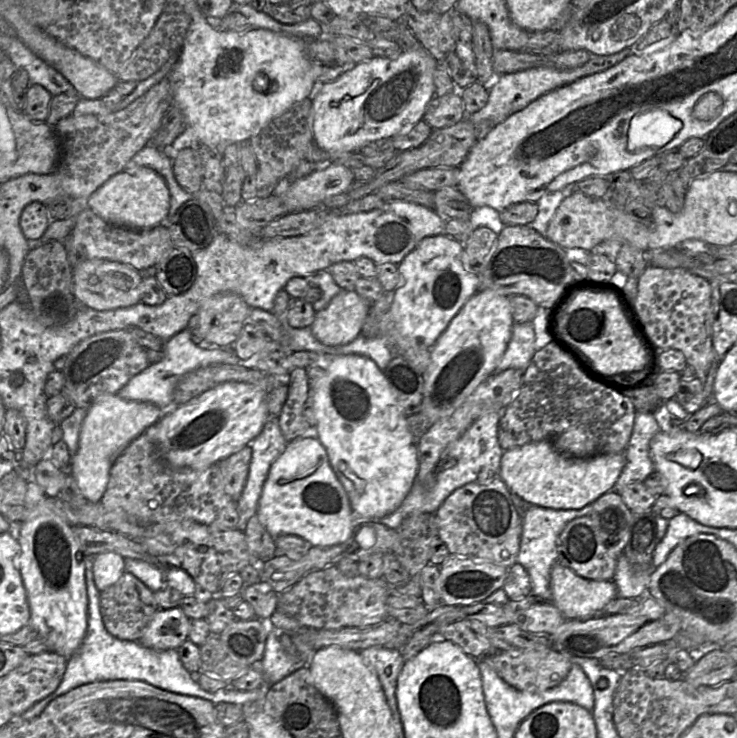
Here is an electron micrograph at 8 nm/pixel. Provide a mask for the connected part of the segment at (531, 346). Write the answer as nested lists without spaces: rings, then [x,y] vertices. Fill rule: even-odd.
[[[532,322],[514,323],[511,339],[494,373],[507,369],[526,370],[535,352],[535,331]]]

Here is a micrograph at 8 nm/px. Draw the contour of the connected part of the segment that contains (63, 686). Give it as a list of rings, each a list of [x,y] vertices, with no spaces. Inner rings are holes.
[[[93,572],[92,578],[85,578],[85,580],[88,598],[88,626],[80,647],[68,658],[64,677],[57,689],[46,698],[34,704],[20,715],[20,717],[14,719],[22,719],[24,721],[32,720],[38,717],[51,701],[66,694],[70,690],[84,684],[110,680],[142,681],[169,692],[202,698],[210,701],[214,705],[219,703],[243,705],[254,701],[264,701],[270,687],[266,683],[250,691],[240,691],[235,688],[225,687],[216,692],[208,692],[197,683],[194,676],[198,673],[190,673],[184,668],[177,650],[155,650],[144,647],[136,641],[120,640],[112,636],[106,630],[103,623],[100,610],[100,595],[94,582]]]

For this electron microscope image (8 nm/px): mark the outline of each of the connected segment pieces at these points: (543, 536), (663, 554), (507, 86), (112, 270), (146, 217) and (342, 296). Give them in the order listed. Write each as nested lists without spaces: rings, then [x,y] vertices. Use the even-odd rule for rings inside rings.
[[[592,504],[581,509],[551,509],[533,505],[525,513],[517,563],[522,565],[530,576],[532,595],[552,601],[551,569],[557,563],[559,536],[570,521],[589,516],[592,508]]]
[[[679,513],[669,519],[669,524],[665,536],[658,542],[654,555],[652,567],[661,565],[671,551],[684,539],[699,534],[699,530],[707,529],[709,526],[703,525],[684,513]]]
[[[632,47],[625,48],[614,54],[594,55],[586,64],[572,69],[559,70],[552,67],[535,67],[496,75],[494,80],[488,85],[489,98],[487,104],[478,112],[467,115],[469,121],[476,128],[477,140],[479,141],[484,138],[499,123],[503,122],[511,115],[523,110],[543,94],[563,85],[572,83],[580,78],[604,71],[631,54]]]
[[[87,259],[72,268],[73,292],[76,301],[85,307],[97,310],[113,310],[136,305],[141,302],[143,278],[132,266],[104,259]]]
[[[125,168],[89,198],[88,207],[111,225],[134,230],[150,229],[166,221],[170,208],[170,193],[164,178],[154,170]]]
[[[342,289],[324,309],[315,313],[314,321],[310,325],[311,332],[318,341],[325,345],[345,345],[360,334],[370,305],[371,302],[361,297],[356,291]]]

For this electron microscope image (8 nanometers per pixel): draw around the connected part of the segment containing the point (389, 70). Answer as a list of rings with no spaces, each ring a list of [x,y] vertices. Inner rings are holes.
[[[423,47],[403,51],[398,57],[390,59],[375,57],[345,68],[335,80],[319,84],[309,98],[313,108],[313,141],[327,152],[358,152],[371,142],[391,138],[423,120],[429,102],[435,97],[433,81],[438,62]]]

